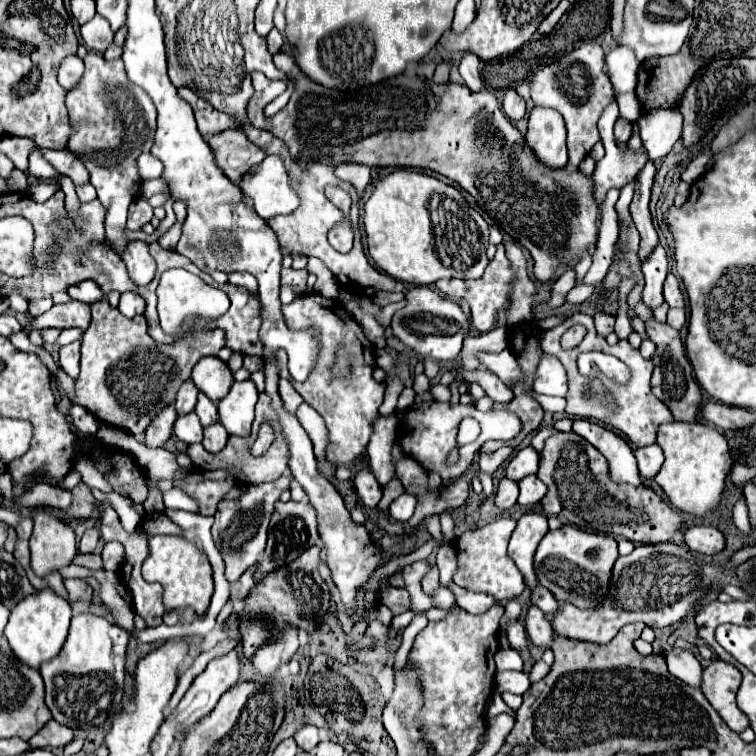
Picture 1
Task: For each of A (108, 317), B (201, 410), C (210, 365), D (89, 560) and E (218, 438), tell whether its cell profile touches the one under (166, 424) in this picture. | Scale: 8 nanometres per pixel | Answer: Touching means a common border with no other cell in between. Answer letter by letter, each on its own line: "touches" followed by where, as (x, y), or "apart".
A: touches (155, 417)
B: apart
C: apart
D: apart
E: apart

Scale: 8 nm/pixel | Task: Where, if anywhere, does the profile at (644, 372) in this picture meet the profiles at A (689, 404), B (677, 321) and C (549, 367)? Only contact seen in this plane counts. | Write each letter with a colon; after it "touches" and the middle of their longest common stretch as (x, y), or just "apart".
A: touches (656, 395)
B: apart
C: touches (563, 366)

